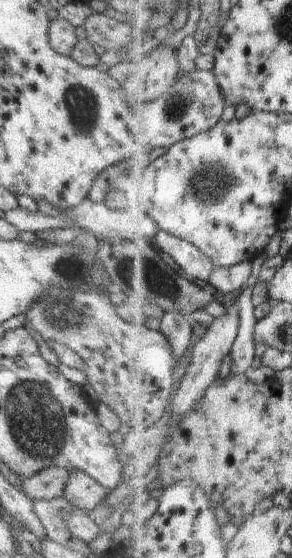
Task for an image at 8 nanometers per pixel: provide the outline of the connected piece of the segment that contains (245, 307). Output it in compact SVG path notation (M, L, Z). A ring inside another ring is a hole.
M245 288L237 295L236 302L239 307L241 324L234 351L232 353L232 373L234 375L246 375L246 371L252 369L252 363L256 359L256 338L257 330L255 303L253 302L254 289Z

